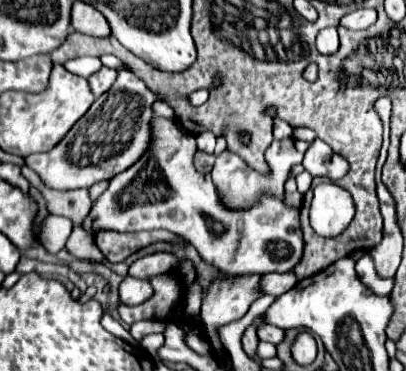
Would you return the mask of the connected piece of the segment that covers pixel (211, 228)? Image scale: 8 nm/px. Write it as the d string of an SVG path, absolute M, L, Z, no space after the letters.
M153 119L153 141L151 151L147 151L133 167L119 173L115 179L111 179L109 187L95 199L89 215L83 219L83 229L87 233L97 235L99 231L147 231L147 229L165 229L187 243L191 243L199 255L213 265L217 271L223 271L225 275L263 275L263 273L287 273L299 263L303 255L303 233L299 223L299 209L289 207L283 199L267 197L259 199L255 207L249 207L247 211L231 211L219 203L219 191L215 191L211 175L197 173L193 165L193 153L195 153L195 137L189 133L183 133L181 125L175 119Z

